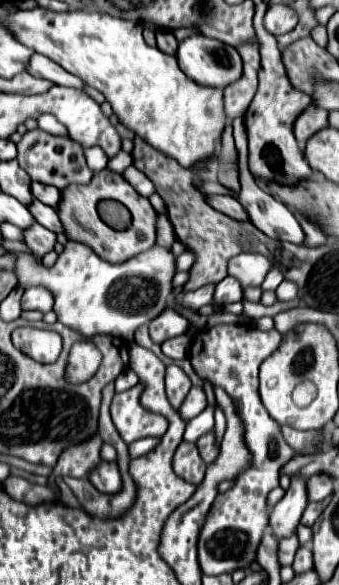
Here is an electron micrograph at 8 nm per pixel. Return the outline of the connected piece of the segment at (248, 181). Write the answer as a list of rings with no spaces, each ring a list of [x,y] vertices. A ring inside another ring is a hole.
[[[236,118],[233,123],[233,137],[239,157],[239,182],[241,183],[241,192],[239,192],[239,200],[245,206],[245,210],[249,210],[249,220],[261,230],[265,232],[269,238],[273,240],[283,240],[283,242],[293,242],[293,244],[303,244],[305,242],[305,232],[301,228],[301,224],[297,222],[295,214],[277,198],[273,198],[269,192],[265,192],[251,174],[248,167],[248,139],[246,127],[243,118]]]

